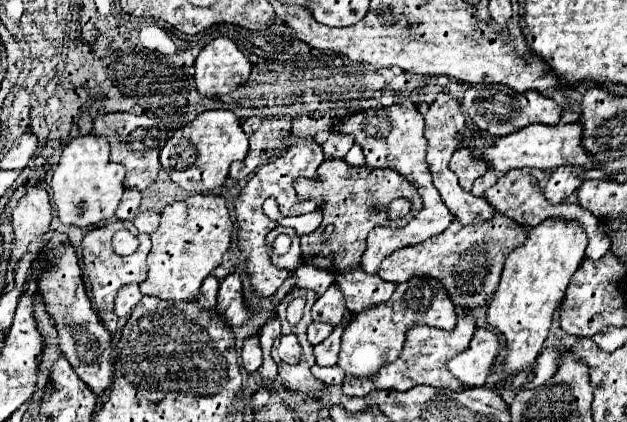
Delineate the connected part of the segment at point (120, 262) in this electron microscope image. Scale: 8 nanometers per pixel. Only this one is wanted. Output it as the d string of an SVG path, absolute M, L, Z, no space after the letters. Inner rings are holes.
M111 221L107 223L105 227L97 227L89 233L85 233L85 237L81 239L81 251L83 251L83 263L85 263L85 273L91 281L91 291L93 291L93 297L97 301L97 309L101 311L107 311L111 313L113 311L113 305L115 305L115 295L117 291L123 287L123 285L129 285L129 283L141 283L145 279L145 273L147 273L147 263L145 263L145 257L151 249L151 239L149 235L143 235L135 229L133 221ZM119 229L127 229L131 231L137 239L139 239L139 249L129 255L129 257L121 257L113 251L111 247L111 237L115 231Z

